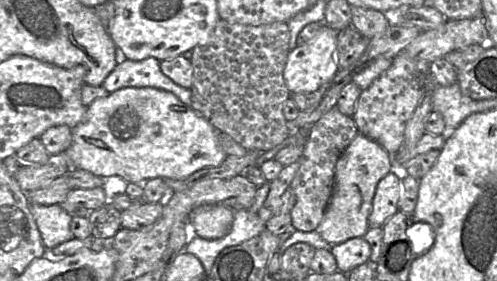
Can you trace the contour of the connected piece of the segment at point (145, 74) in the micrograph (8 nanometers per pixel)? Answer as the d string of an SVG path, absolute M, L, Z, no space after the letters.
M117 47L117 65L105 78L102 86L112 93L125 87L153 87L173 93L186 106L191 107L191 90L176 84L160 69L160 61L155 57L129 60Z

